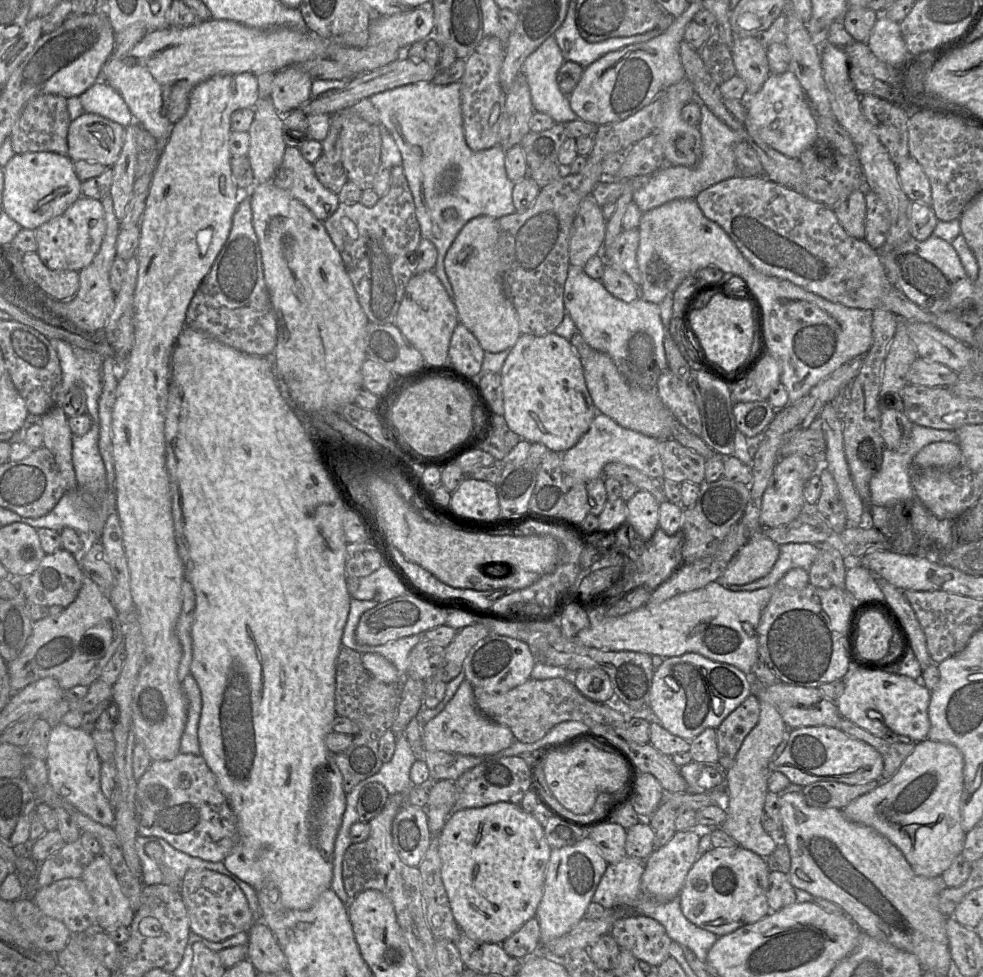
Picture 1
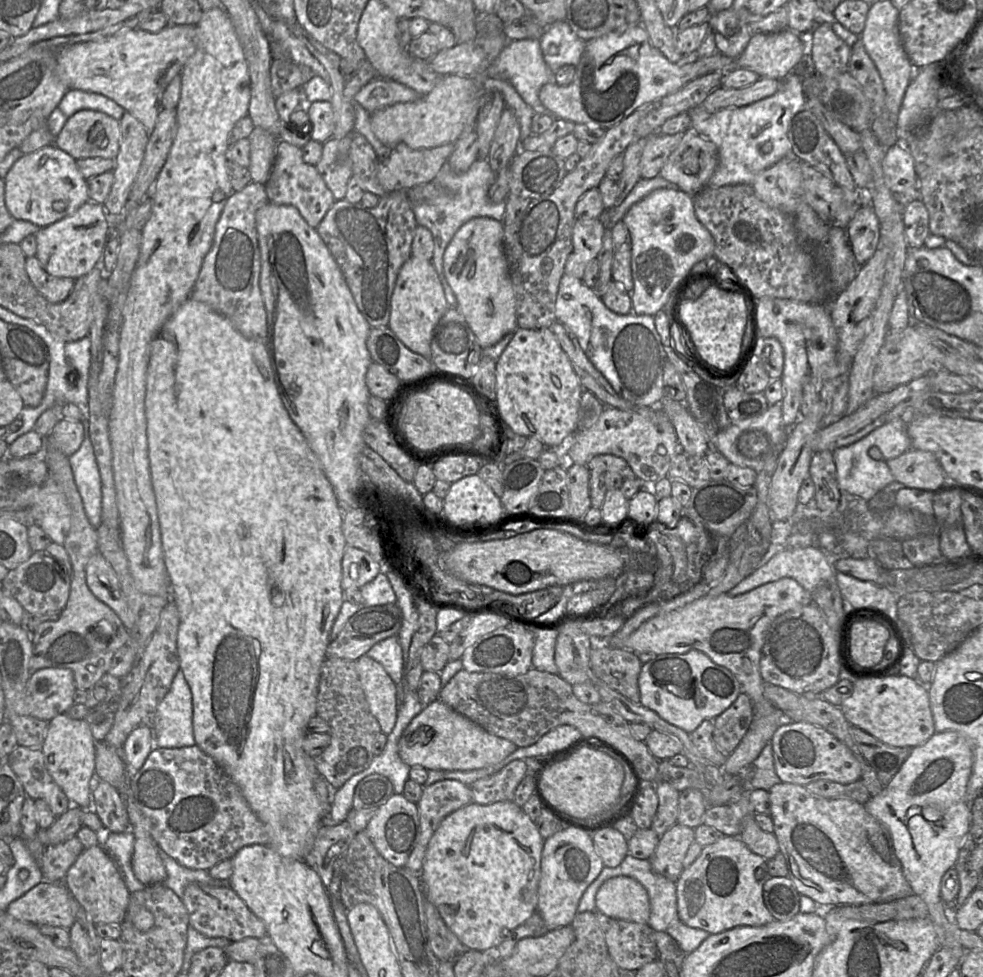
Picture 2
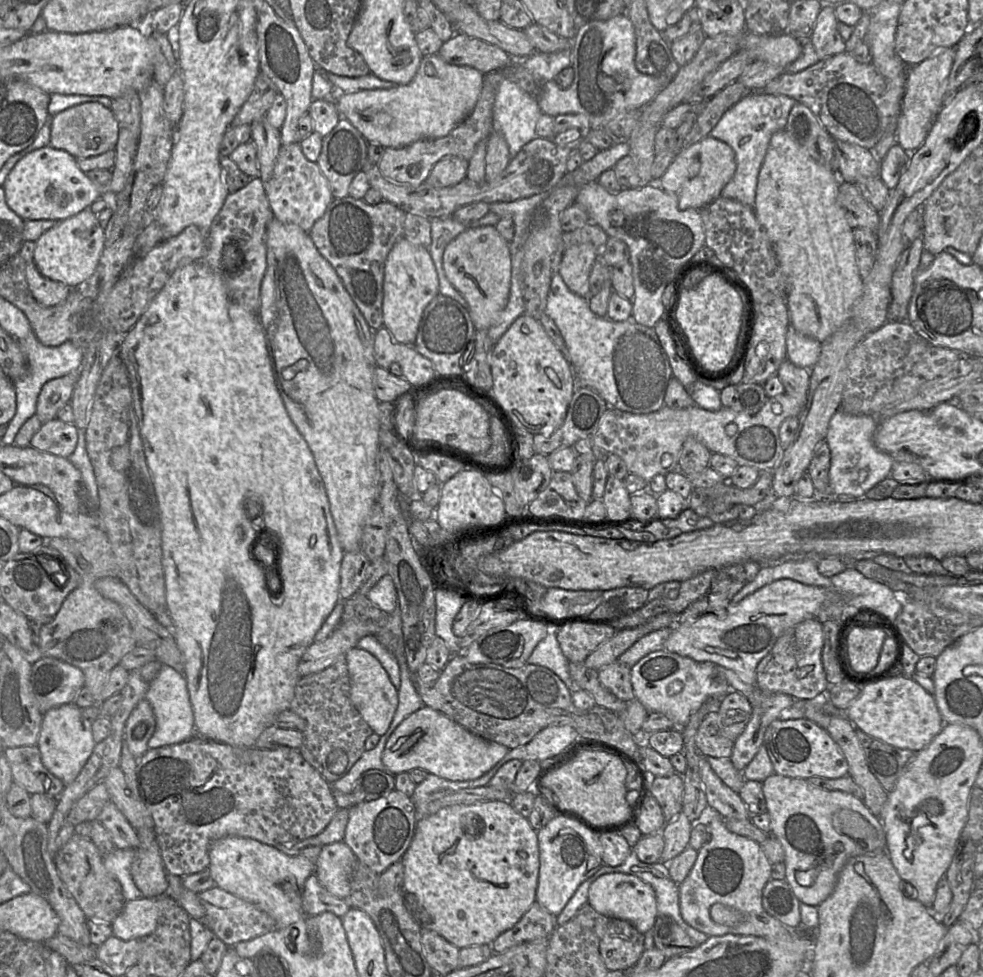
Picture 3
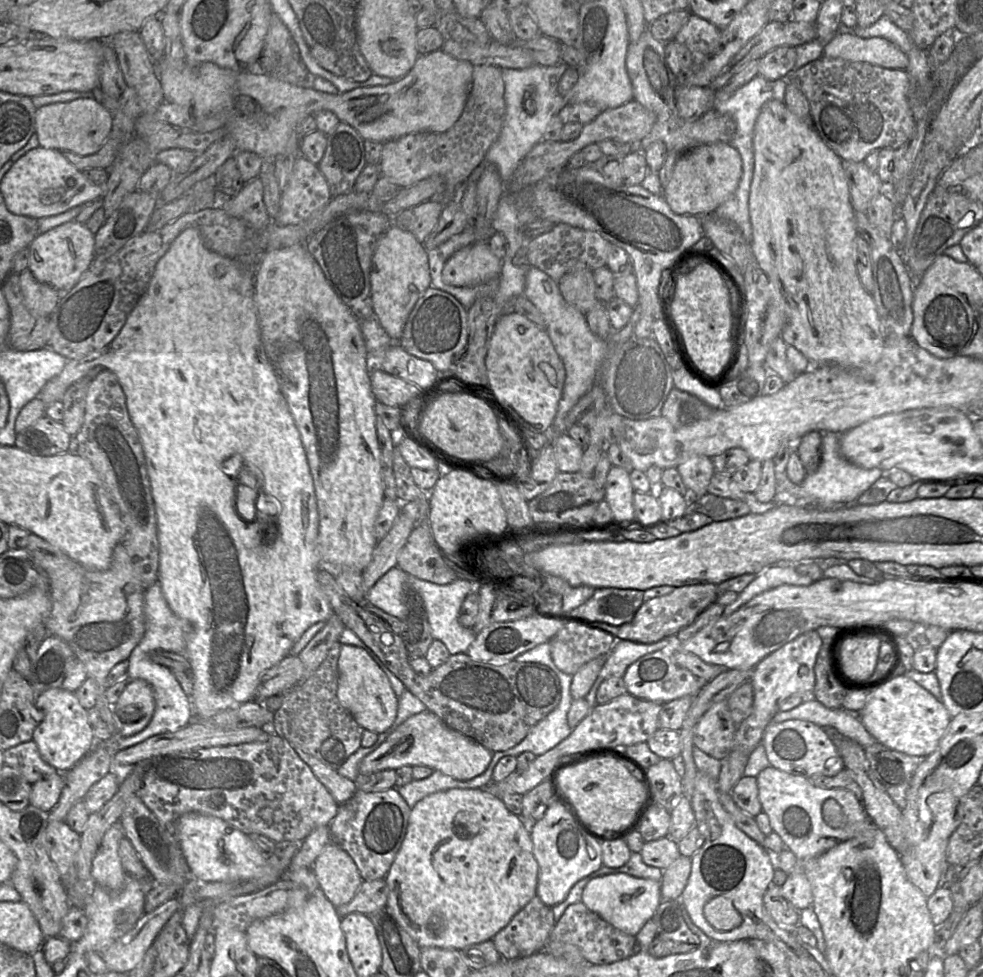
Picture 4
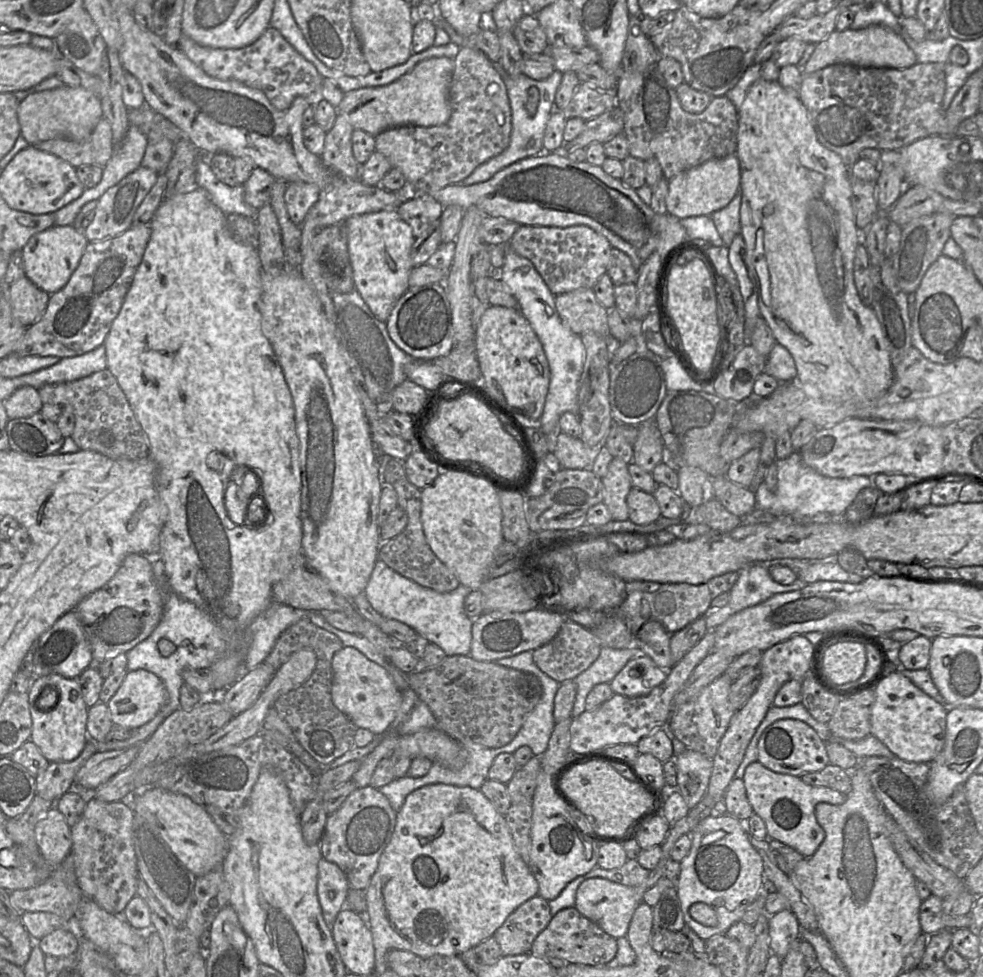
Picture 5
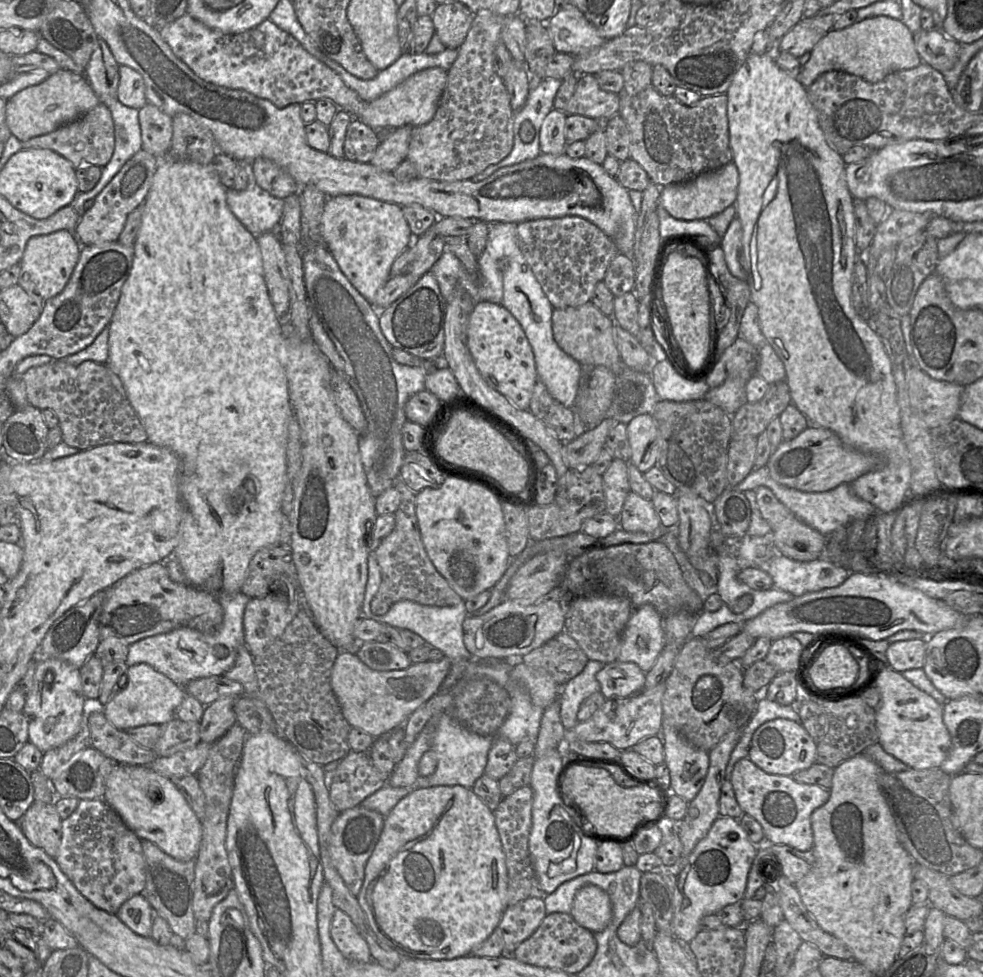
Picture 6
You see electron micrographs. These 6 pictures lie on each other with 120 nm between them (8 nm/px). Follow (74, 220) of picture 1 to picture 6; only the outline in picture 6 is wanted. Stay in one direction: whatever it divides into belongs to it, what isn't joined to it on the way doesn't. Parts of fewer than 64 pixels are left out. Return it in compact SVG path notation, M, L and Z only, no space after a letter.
M59 230L50 234L31 237L20 261L18 284L28 293L44 301L58 295L66 286L79 260L81 248L74 237L74 231Z

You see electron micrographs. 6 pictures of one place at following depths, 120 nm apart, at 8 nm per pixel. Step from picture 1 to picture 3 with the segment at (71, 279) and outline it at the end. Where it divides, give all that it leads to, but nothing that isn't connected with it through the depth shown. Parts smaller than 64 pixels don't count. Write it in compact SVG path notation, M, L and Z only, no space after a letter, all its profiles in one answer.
M34 261L26 263L26 280L35 300L44 307L53 307L64 302L72 288L43 276Z

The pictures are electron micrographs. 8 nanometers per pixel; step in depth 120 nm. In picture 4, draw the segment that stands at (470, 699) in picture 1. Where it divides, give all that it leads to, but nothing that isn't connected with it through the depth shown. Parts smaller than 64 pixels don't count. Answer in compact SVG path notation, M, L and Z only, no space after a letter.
M428 709L409 717L359 764L359 775L402 766L428 766L454 779L466 781L481 775L489 766L493 752L473 739L449 728Z

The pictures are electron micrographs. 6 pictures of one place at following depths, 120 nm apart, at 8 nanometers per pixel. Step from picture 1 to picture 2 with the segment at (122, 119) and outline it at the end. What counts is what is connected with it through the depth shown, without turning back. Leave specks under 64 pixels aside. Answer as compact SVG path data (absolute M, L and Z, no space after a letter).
M68 89L58 104L58 108L67 117L70 117L79 110L96 110L118 121L125 113L125 109L112 99L99 93L79 89Z

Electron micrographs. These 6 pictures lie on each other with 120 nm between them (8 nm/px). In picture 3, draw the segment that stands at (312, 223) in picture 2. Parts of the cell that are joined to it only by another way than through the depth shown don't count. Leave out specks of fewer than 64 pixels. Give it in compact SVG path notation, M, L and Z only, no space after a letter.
M300 143L280 147L273 175L265 183L265 192L275 219L284 224L297 225L308 233L334 199L328 180L318 164L304 156Z

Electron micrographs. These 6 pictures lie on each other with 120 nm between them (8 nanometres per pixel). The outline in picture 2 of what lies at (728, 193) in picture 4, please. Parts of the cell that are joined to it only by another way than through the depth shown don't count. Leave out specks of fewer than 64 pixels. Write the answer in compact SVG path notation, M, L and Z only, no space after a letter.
M689 128L667 159L660 176L677 189L694 196L706 188L717 165L716 145Z

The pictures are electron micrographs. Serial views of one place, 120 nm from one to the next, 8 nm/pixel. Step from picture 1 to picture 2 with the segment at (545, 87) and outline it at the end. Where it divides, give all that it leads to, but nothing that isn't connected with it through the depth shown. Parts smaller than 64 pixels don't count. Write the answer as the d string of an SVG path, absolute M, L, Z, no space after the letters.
M540 39L508 41L491 66L488 67L488 75L511 85L536 115L548 113L539 99L539 92L545 84L555 83L555 72L544 61Z

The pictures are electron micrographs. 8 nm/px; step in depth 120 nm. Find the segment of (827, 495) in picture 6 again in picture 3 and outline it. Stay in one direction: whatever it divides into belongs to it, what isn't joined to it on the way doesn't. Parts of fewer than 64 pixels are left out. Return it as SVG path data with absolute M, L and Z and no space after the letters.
M840 409L832 416L825 438L831 452L829 485L832 496L864 497L868 490L891 475L894 459L874 443L878 422L875 416L851 415Z

